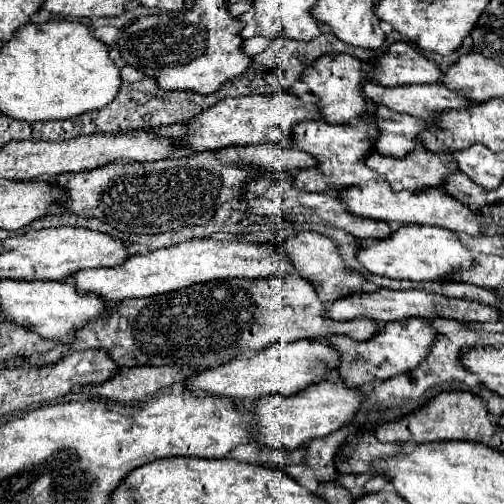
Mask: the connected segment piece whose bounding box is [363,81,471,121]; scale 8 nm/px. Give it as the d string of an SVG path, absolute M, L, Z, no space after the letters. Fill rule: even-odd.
M373 81L363 85L363 97L377 105L385 105L395 109L397 113L411 113L423 121L431 121L433 115L443 109L463 109L469 107L471 101L459 97L455 91L439 85L397 85L385 87Z

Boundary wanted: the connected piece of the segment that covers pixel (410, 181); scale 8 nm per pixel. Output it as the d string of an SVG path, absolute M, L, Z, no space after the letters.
M415 149L415 153L407 153L407 157L389 157L373 151L367 157L367 167L377 171L391 189L419 191L439 187L447 173L457 171L451 157L453 155L435 155L425 149Z

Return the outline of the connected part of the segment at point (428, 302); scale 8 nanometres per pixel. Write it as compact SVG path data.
M377 289L373 293L353 293L351 297L343 297L339 301L333 301L323 313L335 321L347 321L353 317L365 317L381 323L381 321L403 321L409 317L445 317L445 319L457 319L457 321L497 321L503 315L495 311L493 307L475 303L475 301L465 301L465 299L449 299L437 293L427 293L421 289L411 289L411 291L393 291L393 289Z

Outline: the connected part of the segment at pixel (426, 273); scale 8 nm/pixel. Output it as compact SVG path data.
M401 225L385 239L369 241L357 251L359 263L373 275L411 281L443 281L445 275L457 267L471 267L469 249L459 243L455 233L431 225Z

